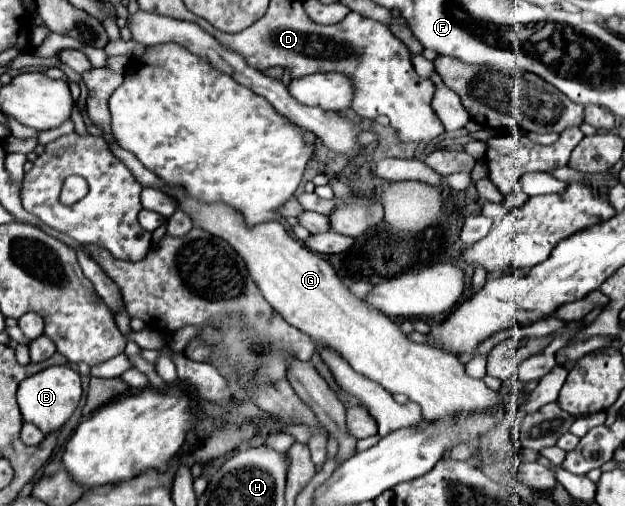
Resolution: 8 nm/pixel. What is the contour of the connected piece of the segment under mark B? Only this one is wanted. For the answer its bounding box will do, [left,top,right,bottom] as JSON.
[17,364,83,436]

